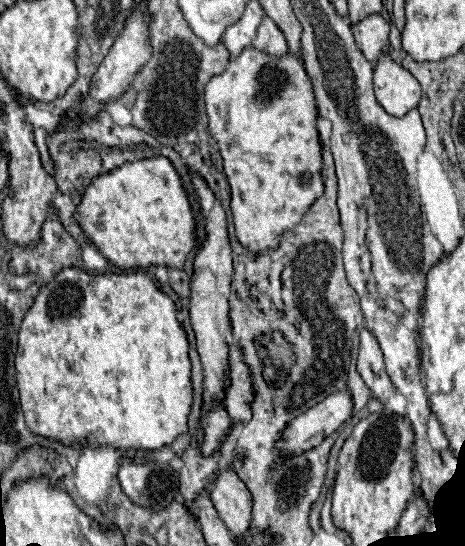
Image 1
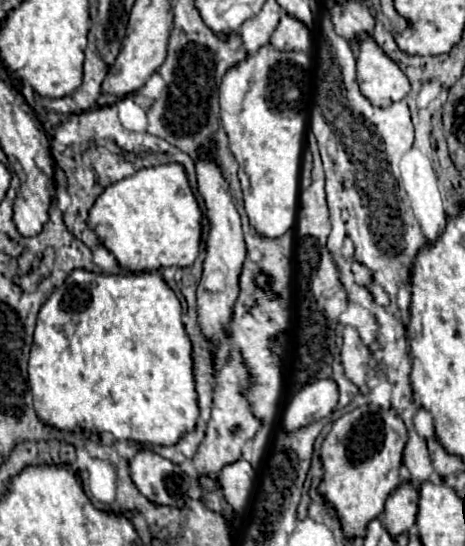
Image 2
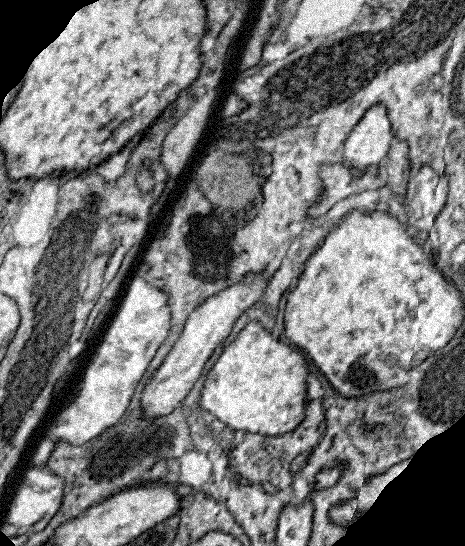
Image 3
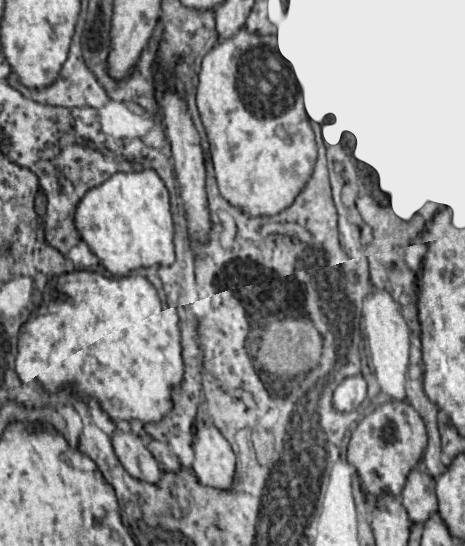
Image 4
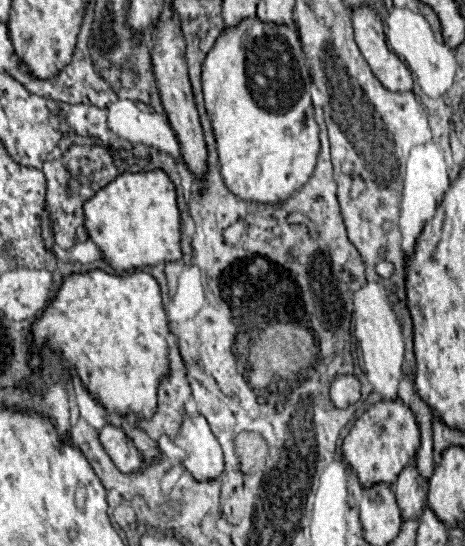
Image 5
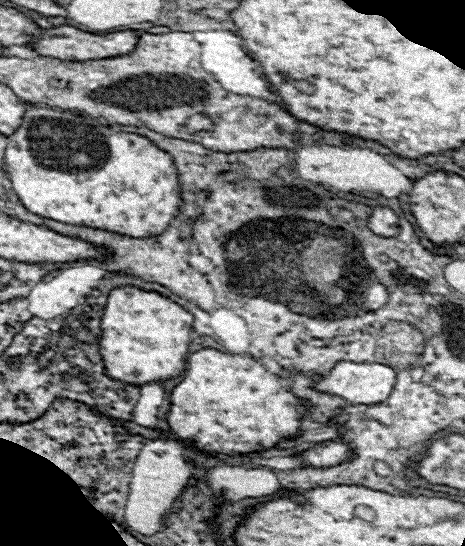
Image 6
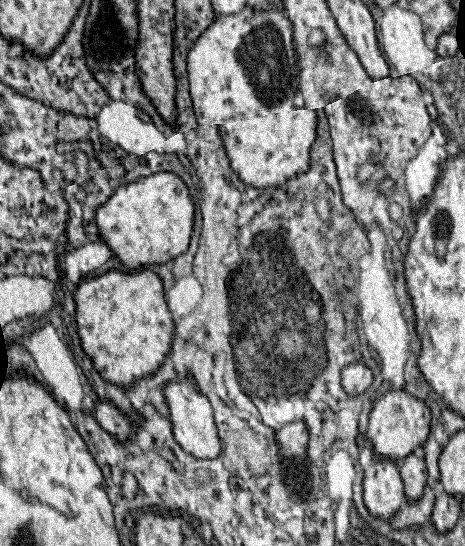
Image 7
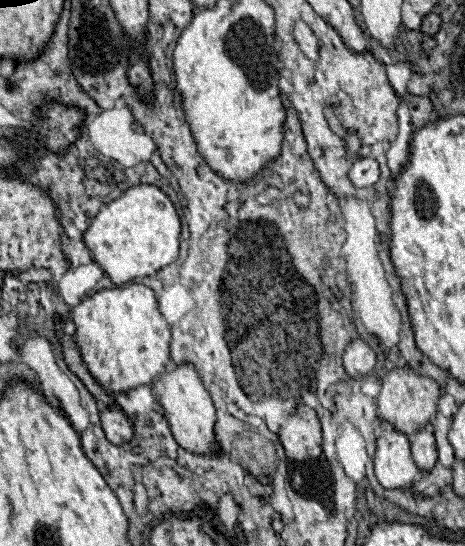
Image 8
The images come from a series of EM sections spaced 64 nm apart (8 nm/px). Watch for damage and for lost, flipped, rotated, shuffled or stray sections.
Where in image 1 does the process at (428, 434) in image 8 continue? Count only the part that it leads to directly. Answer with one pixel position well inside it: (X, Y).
(414, 519)

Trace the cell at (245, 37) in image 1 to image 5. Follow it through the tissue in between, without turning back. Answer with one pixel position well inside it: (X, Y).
(241, 2)

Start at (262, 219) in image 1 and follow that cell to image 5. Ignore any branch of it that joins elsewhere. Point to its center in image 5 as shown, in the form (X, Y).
(256, 84)

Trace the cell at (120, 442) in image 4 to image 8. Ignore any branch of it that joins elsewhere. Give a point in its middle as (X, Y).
(117, 428)

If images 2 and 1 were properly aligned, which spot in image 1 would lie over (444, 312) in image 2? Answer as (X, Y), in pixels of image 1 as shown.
(452, 314)

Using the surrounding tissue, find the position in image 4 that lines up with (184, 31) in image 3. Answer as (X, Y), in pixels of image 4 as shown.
(464, 413)

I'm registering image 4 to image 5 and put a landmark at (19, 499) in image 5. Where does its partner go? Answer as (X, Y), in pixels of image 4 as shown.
(26, 496)

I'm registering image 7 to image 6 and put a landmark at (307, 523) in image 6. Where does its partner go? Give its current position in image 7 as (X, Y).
(51, 449)

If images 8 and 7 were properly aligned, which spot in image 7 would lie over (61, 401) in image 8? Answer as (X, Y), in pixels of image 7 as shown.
(56, 378)

